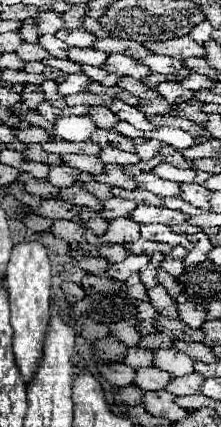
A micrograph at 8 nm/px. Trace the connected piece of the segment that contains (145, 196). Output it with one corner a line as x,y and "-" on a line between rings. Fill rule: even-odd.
117,189
113,191
115,197
125,197
125,199
133,199
137,203
145,203
145,205
161,205
161,197
153,195
149,191
141,191
141,189
133,189
133,191
125,191
125,189

